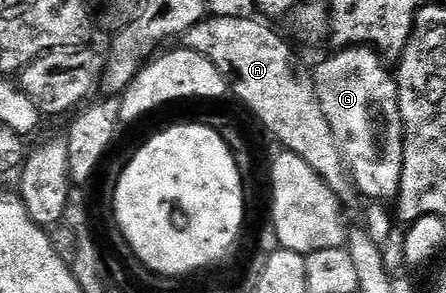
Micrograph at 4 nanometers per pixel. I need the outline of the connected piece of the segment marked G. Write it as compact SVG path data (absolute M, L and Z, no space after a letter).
M345 47L332 54L336 55L317 65L314 86L322 105L322 113L326 113L326 121L330 123L330 129L344 158L344 166L363 198L366 196L370 201L393 200L400 193L404 160L404 122L400 116L400 98L396 92L393 72L370 47Z

